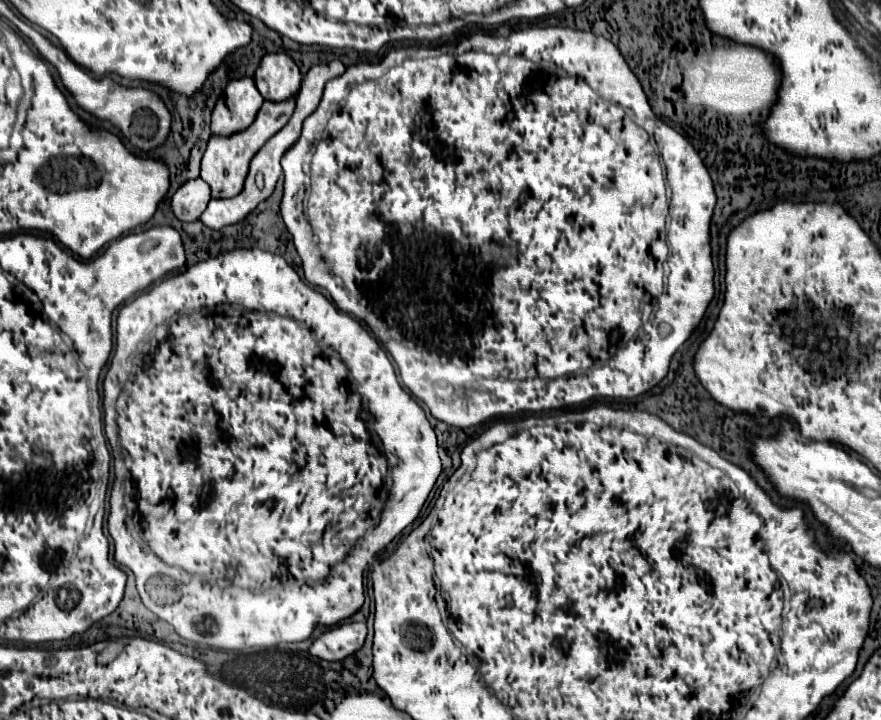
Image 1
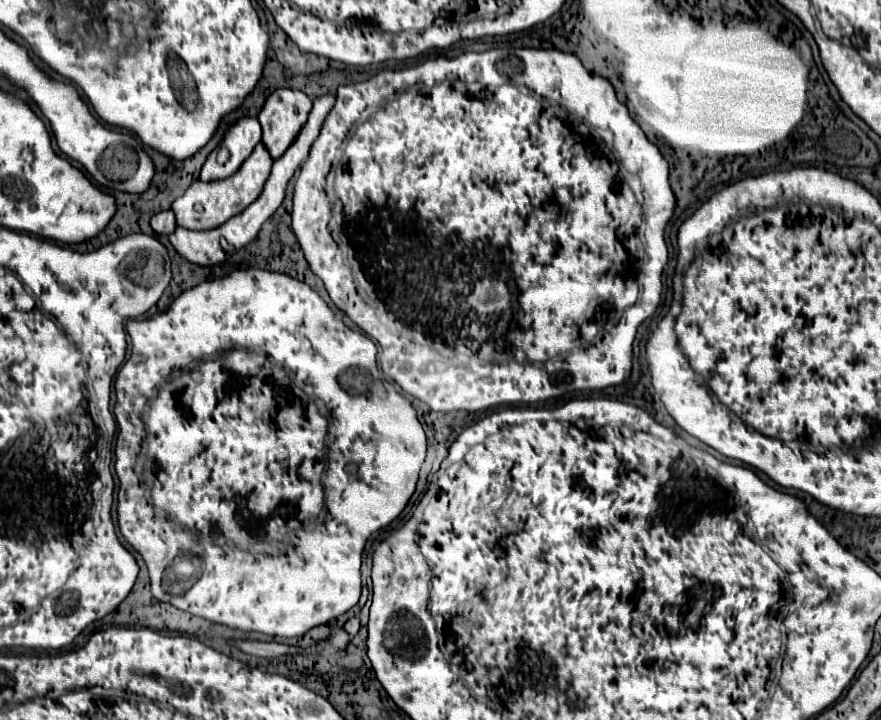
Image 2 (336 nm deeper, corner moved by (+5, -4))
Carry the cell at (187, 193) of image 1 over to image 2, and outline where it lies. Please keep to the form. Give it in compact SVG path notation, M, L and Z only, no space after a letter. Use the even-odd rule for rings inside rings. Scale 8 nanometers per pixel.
M165 210L165 212L159 212L151 218L151 228L157 232L157 234L171 234L177 224L175 224L175 214L171 210Z

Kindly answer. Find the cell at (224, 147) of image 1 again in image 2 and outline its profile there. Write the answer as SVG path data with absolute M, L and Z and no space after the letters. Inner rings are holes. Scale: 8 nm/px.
M259 142L251 152L251 156L239 166L239 172L235 172L235 176L229 176L227 180L217 180L217 182L195 180L187 188L187 192L181 198L177 198L171 206L171 210L177 216L177 226L191 228L191 230L207 230L207 228L221 226L231 216L245 210L261 194L263 184L271 172L271 164L273 164L271 154L267 152L265 144Z

